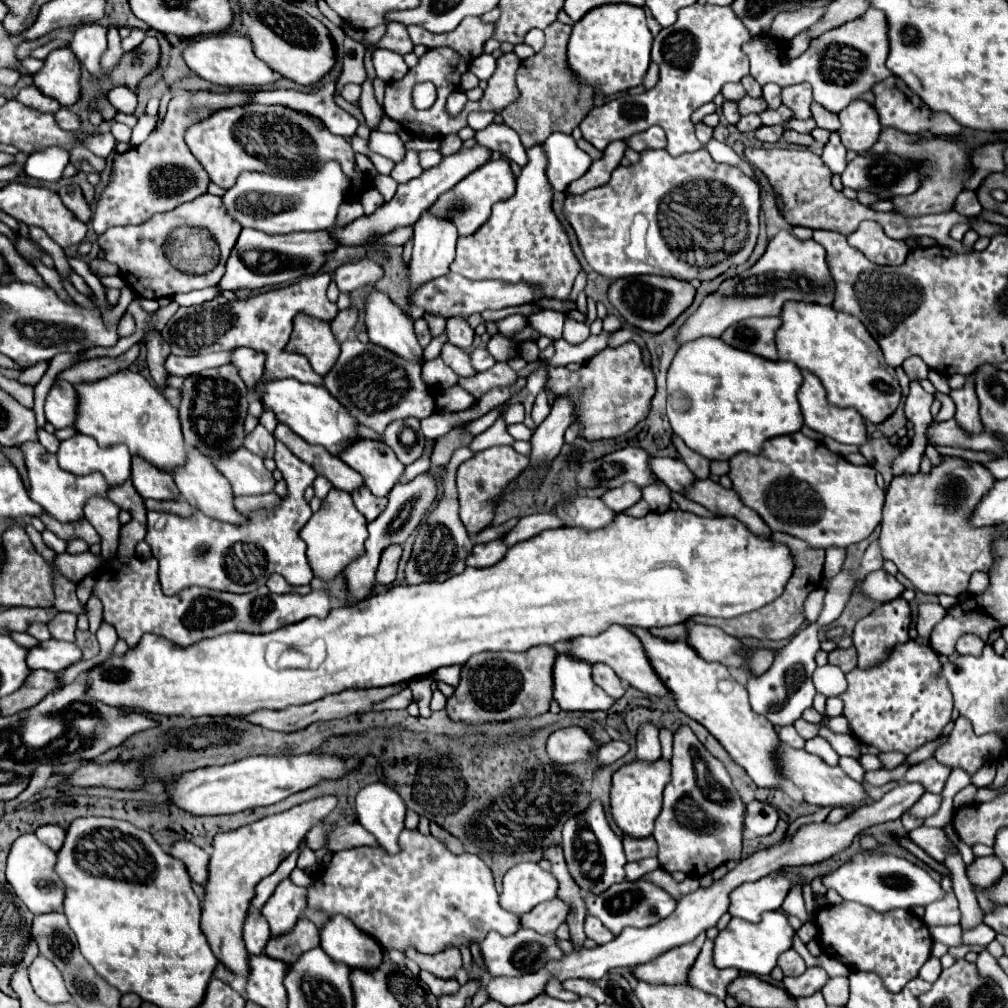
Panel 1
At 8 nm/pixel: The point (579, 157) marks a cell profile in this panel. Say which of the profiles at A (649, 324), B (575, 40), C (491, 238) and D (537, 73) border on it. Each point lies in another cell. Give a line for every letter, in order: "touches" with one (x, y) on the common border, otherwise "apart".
A: apart
B: apart
C: touches (545, 168)
D: touches (557, 131)

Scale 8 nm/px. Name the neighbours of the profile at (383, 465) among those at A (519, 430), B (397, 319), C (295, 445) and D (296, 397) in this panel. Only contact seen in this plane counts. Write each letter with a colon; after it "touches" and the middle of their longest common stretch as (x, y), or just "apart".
A: apart
B: apart
C: touches (352, 469)
D: touches (346, 444)

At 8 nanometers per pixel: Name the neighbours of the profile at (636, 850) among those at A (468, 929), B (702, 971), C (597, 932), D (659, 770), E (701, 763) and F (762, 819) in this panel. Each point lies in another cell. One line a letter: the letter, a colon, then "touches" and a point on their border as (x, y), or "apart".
A: apart
B: apart
C: apart
D: touches (637, 838)
E: touches (656, 844)
F: apart

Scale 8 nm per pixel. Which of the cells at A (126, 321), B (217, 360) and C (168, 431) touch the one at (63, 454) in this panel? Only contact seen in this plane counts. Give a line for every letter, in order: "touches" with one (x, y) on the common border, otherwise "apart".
A: apart
B: apart
C: touches (106, 445)

